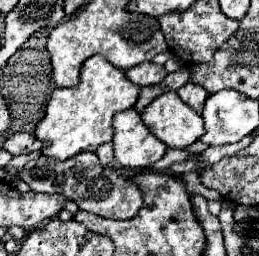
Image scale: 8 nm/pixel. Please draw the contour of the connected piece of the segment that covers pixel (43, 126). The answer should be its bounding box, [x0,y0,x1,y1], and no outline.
[35,56,139,160]

